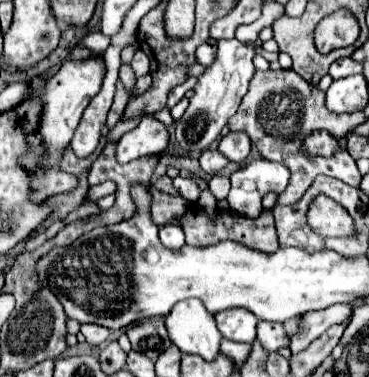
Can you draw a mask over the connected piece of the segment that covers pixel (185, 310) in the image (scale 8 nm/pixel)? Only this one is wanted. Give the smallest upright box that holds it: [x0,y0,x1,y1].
[165,300,221,360]

